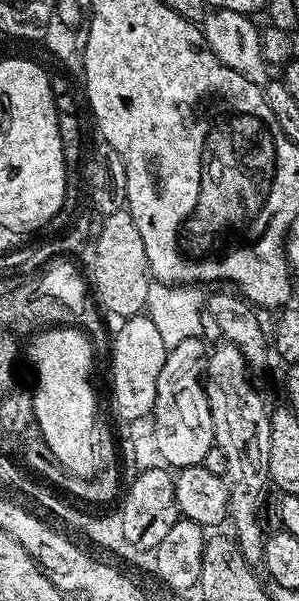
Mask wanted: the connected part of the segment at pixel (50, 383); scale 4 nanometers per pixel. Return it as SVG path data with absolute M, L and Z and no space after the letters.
M47 327L34 333L32 339L33 363L38 365L41 384L38 385L38 417L42 420L47 440L57 453L55 460L59 466L69 465L76 473L92 473L92 456L90 454L90 416L97 403L94 385L90 382L90 368L94 365L94 349L89 336L77 327Z

